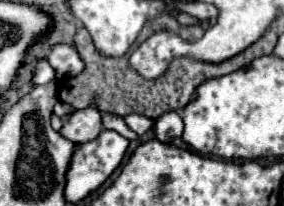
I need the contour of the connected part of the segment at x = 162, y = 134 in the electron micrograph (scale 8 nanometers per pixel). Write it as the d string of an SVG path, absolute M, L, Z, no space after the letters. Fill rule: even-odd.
M177 112L163 114L161 118L157 118L157 122L153 122L151 132L159 142L167 144L167 142L171 142L183 134L183 120Z

